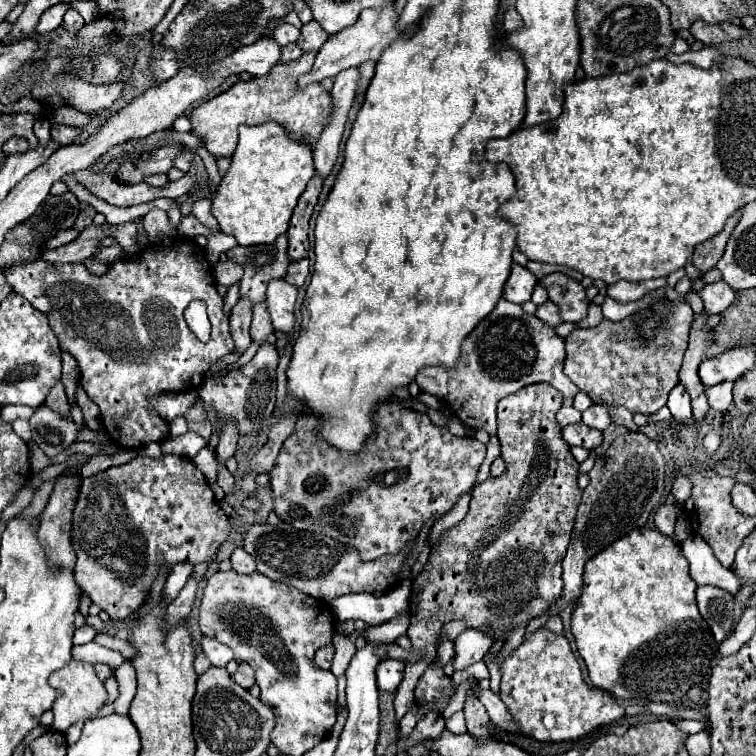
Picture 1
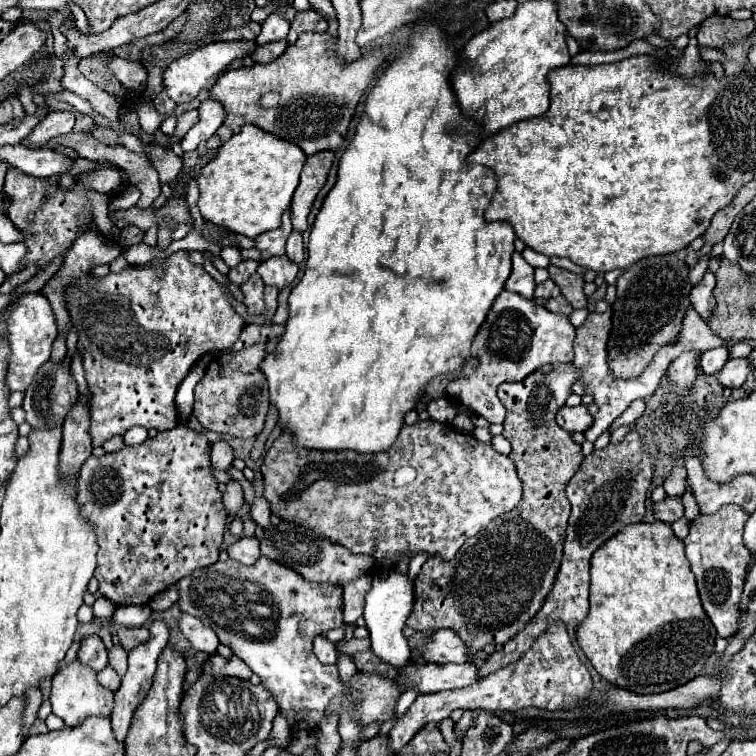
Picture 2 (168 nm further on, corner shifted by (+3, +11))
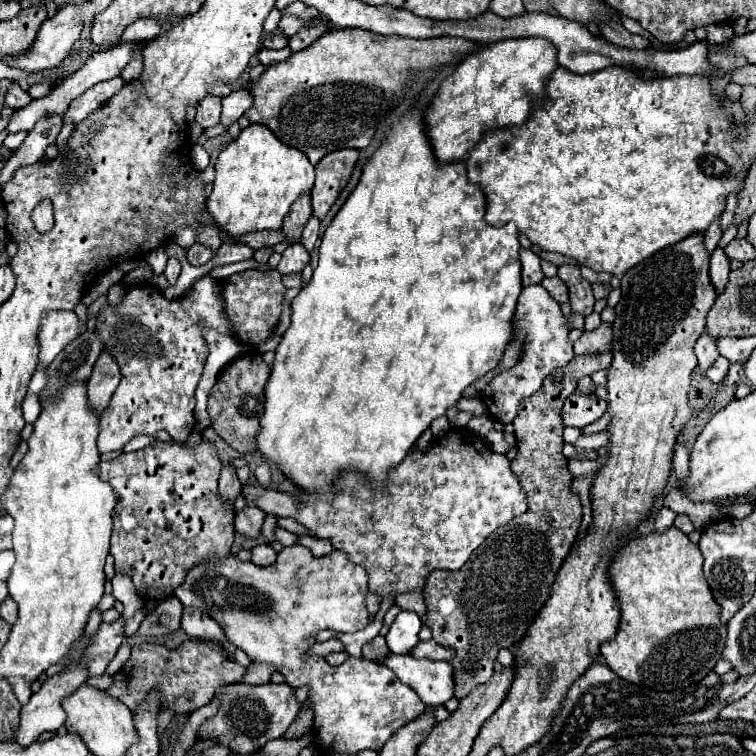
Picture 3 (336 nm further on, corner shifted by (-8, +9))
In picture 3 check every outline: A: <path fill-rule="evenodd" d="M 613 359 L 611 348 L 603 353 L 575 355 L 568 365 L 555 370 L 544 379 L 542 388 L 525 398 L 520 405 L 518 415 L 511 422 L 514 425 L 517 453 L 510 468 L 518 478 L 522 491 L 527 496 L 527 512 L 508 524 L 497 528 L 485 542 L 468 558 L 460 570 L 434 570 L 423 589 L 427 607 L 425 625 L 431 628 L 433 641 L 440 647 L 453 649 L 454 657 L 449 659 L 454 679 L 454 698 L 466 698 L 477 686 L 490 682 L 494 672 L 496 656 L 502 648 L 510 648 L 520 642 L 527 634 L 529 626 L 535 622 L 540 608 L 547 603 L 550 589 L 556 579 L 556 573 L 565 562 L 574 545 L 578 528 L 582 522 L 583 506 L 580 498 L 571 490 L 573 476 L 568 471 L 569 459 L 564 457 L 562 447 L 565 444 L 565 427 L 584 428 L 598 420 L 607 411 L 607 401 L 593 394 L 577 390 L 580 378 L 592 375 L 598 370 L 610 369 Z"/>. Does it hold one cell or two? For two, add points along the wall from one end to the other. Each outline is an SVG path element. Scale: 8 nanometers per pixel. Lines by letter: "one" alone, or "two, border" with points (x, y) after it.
A: two, border (576, 388), (561, 407), (560, 415), (565, 426)

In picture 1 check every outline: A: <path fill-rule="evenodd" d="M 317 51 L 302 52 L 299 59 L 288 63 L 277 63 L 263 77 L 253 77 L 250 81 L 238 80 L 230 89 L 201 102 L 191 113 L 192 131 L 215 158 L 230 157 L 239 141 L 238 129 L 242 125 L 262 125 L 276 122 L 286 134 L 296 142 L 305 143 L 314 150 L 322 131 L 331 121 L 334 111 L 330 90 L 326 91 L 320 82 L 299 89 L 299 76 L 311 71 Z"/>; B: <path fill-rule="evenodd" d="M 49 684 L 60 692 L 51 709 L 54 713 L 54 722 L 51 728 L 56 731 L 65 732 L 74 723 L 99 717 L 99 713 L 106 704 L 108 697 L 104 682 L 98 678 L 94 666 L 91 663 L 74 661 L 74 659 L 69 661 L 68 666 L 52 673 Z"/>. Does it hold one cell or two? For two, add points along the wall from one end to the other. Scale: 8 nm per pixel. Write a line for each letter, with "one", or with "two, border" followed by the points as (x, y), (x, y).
A: one
B: one

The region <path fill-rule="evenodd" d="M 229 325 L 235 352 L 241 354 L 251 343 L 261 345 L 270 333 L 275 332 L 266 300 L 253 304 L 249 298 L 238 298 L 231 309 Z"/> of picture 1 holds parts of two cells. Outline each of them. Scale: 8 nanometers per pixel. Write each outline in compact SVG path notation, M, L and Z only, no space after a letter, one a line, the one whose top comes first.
M240 297L236 305L231 309L229 325L235 343L235 352L237 353L242 354L253 343L250 335L251 321L253 319L252 306L253 303L249 298Z
M266 300L253 304L252 315L250 335L254 343L261 345L270 333L275 332Z

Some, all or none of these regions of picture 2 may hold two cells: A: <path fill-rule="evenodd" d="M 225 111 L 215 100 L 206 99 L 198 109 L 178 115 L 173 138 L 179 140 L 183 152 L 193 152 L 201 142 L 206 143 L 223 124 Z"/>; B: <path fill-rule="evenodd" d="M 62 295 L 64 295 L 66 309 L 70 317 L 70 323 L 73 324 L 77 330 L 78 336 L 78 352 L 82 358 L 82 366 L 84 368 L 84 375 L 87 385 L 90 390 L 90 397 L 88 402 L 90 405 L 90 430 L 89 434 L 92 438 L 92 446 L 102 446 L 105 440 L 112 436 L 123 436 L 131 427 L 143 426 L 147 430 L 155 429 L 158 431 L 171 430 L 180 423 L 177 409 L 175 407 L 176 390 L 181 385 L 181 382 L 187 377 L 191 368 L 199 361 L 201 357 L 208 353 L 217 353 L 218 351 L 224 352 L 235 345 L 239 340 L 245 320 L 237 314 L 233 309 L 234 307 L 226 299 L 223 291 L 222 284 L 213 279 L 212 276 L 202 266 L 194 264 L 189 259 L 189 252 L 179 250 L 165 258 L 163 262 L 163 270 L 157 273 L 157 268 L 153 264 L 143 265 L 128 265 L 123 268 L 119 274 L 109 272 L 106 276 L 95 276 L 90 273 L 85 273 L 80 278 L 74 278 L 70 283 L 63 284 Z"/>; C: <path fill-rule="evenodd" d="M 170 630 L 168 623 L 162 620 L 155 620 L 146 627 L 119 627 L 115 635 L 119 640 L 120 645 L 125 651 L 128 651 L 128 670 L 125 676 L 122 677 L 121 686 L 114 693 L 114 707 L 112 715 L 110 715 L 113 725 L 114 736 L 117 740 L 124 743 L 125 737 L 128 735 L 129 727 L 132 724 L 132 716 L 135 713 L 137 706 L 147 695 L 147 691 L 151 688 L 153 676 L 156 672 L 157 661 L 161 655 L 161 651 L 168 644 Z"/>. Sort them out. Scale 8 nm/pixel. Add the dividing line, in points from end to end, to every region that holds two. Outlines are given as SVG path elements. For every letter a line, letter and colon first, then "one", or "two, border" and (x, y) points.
A: two, border (198, 109), (198, 119), (179, 140)
B: one
C: two, border (148, 628), (146, 640), (128, 651)

